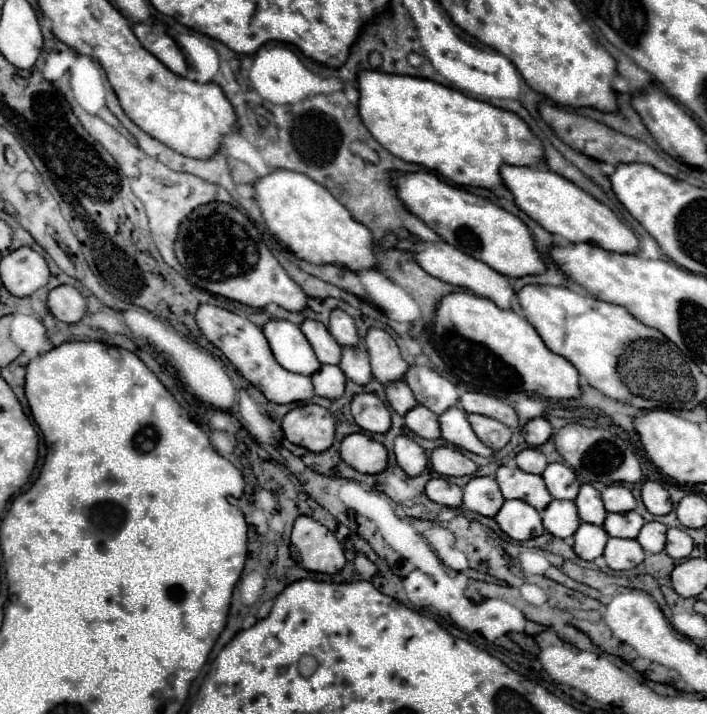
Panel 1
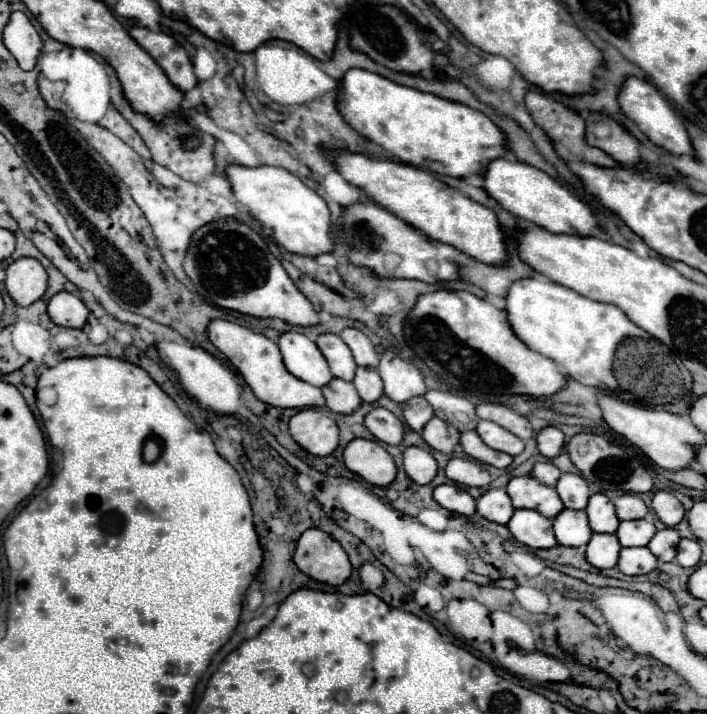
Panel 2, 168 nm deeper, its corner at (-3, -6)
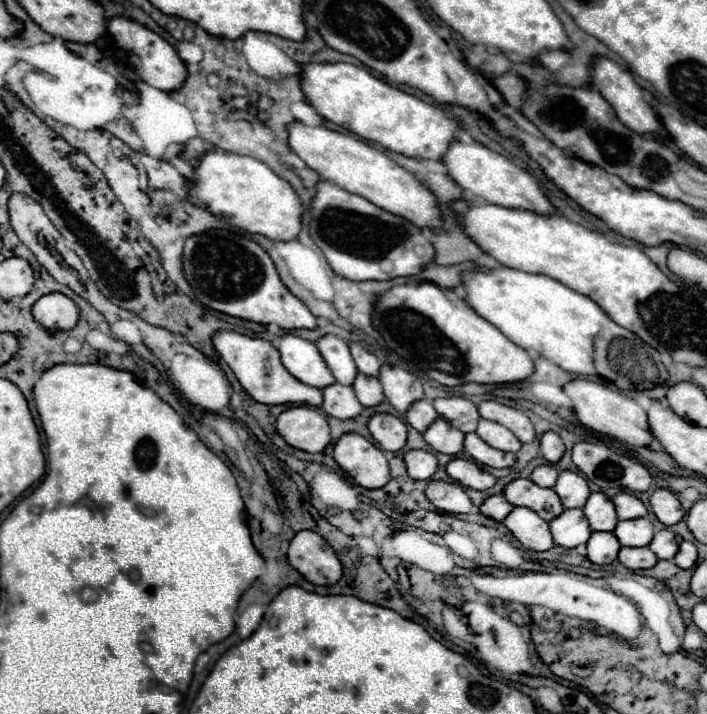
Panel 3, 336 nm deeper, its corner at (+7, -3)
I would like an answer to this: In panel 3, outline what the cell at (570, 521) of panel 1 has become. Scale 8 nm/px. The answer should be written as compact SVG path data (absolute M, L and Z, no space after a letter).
M575 508L575 510L563 510L557 518L549 522L553 542L563 546L563 548L575 548L579 544L587 544L591 536L589 522L585 520L585 514Z

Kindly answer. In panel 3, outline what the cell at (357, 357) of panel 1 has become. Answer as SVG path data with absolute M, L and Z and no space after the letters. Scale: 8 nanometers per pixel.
M359 372L355 382L353 382L353 390L355 390L357 400L363 406L377 406L379 402L383 402L381 382L373 376L361 376L361 372Z

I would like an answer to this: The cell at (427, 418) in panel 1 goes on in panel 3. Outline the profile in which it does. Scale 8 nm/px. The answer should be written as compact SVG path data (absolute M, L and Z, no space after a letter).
M437 418L425 432L423 438L425 442L441 452L441 454L457 454L463 450L463 432L457 432L457 428L453 428L447 420Z

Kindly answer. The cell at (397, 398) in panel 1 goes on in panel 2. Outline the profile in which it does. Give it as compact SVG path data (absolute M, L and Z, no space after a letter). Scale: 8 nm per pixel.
M413 397L407 403L403 403L403 415L405 415L407 425L419 433L419 431L423 431L427 421L433 419L435 413L425 397Z

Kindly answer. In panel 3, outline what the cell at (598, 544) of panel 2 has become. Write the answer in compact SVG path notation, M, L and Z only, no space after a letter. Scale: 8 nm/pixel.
M593 532L589 542L587 542L587 558L593 564L607 566L617 558L621 544L613 536L613 532Z

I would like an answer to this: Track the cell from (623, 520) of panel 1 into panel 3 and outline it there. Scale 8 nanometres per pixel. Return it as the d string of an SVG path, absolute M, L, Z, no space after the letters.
M637 518L637 520L617 522L613 534L617 536L621 546L647 546L655 530L647 518Z

